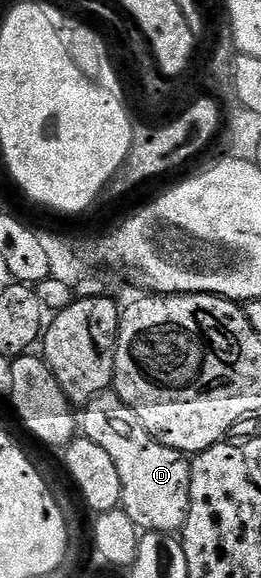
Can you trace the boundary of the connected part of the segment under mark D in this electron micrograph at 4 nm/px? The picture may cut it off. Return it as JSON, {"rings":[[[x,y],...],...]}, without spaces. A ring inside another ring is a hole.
{"rings":[[[112,390],[104,391],[102,395],[95,396],[90,403],[84,404],[82,411],[85,412],[80,412],[79,415],[80,434],[86,439],[95,441],[95,445],[100,445],[107,452],[119,473],[119,485],[121,486],[120,510],[125,511],[127,517],[131,517],[133,524],[142,532],[180,532],[185,525],[185,518],[189,512],[190,460],[182,452],[157,442],[149,434],[149,430],[143,425],[143,421],[139,421],[136,413]]]}

